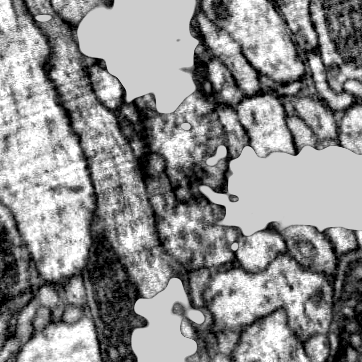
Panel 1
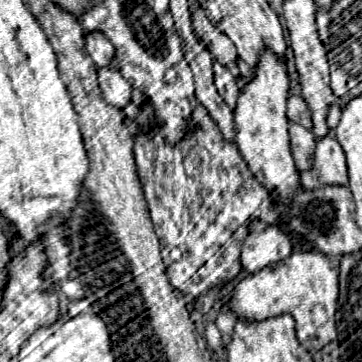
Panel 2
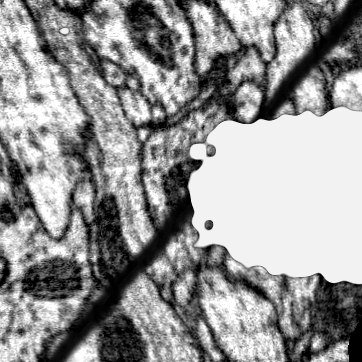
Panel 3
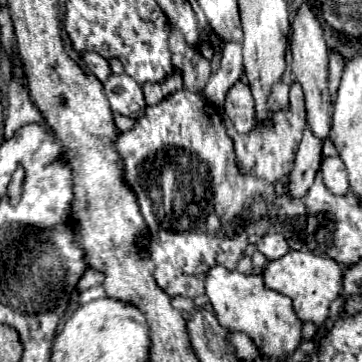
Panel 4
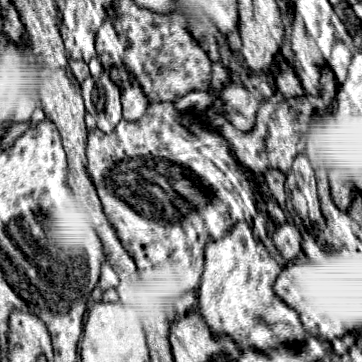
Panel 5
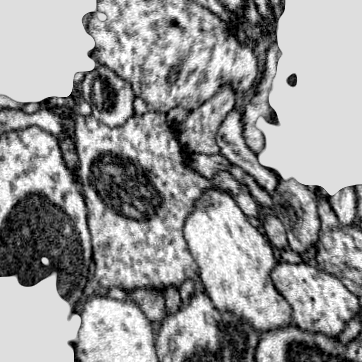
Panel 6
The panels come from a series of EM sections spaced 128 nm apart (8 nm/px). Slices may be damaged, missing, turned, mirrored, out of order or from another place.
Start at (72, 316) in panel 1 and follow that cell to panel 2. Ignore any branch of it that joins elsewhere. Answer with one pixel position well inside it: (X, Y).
(82, 307)

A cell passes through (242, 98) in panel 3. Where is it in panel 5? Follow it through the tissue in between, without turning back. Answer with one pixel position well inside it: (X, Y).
(242, 106)

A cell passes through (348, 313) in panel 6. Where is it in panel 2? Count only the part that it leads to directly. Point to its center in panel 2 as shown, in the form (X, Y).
(297, 286)

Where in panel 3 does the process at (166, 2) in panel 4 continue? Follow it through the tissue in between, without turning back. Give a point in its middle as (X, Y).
(215, 40)

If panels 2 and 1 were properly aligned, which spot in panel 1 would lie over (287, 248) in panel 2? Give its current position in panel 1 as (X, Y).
(285, 249)

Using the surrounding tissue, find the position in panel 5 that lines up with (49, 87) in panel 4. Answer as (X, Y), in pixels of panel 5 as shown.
(54, 88)

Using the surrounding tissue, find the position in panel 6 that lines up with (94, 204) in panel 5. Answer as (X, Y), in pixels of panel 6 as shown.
(92, 196)

